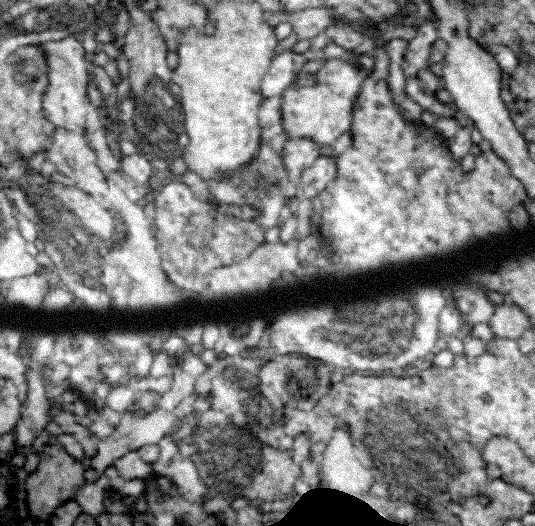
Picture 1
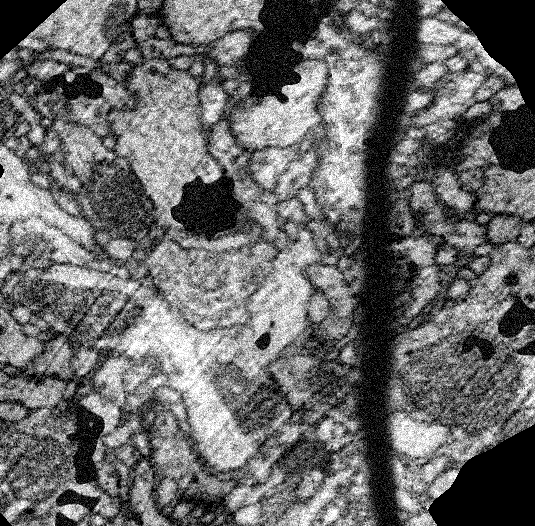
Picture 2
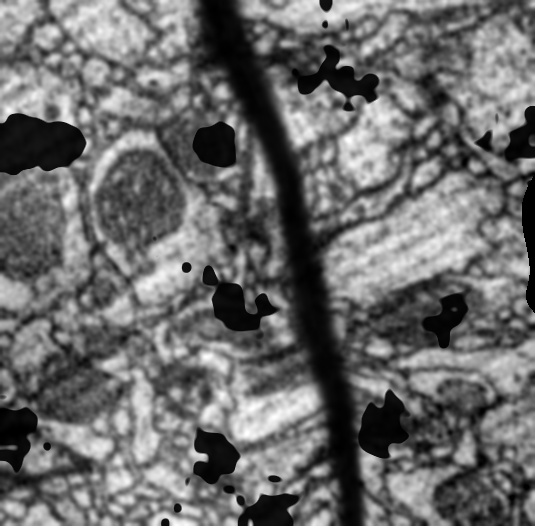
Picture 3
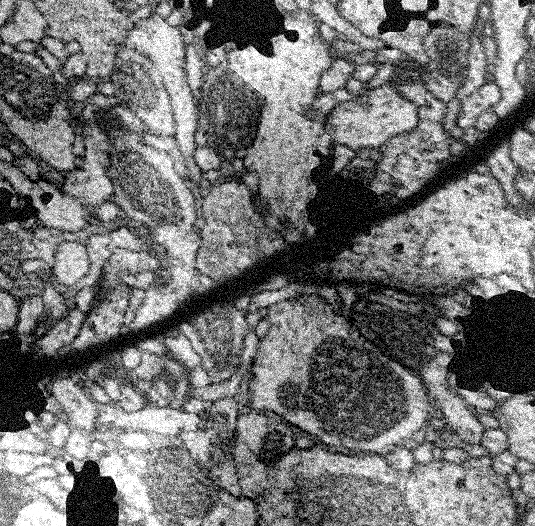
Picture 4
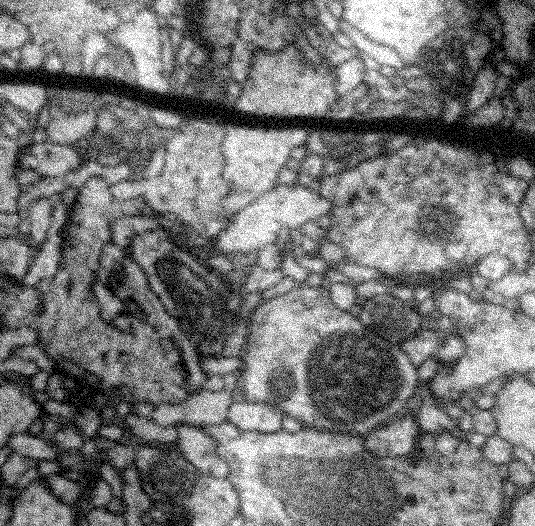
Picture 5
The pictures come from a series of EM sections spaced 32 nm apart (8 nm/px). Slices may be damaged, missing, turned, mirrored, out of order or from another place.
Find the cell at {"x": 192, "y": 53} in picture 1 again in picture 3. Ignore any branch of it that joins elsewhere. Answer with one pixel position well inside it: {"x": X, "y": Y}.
{"x": 429, "y": 233}

